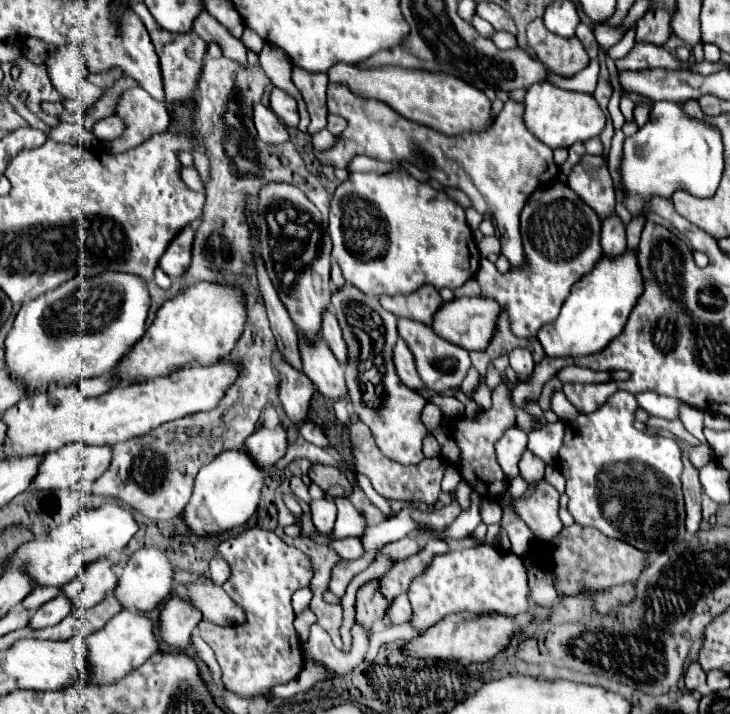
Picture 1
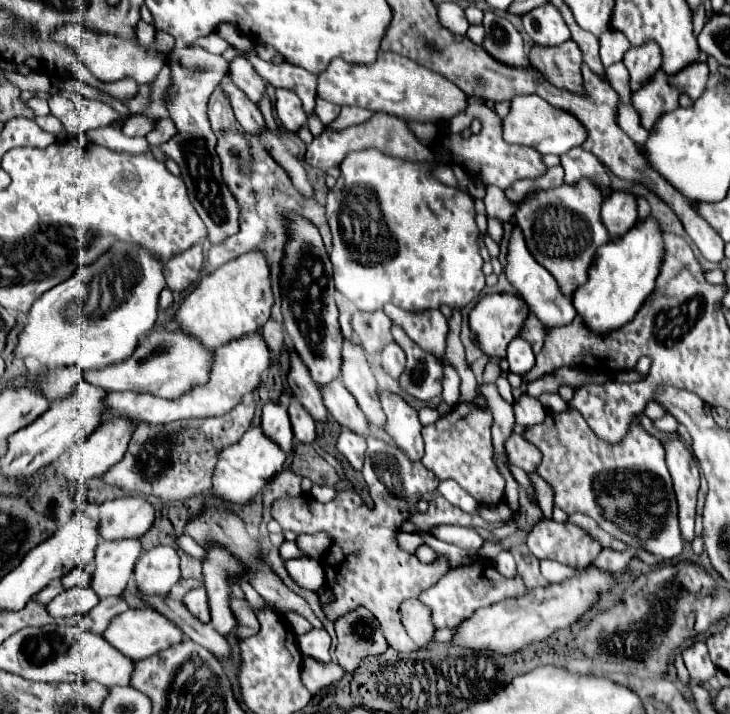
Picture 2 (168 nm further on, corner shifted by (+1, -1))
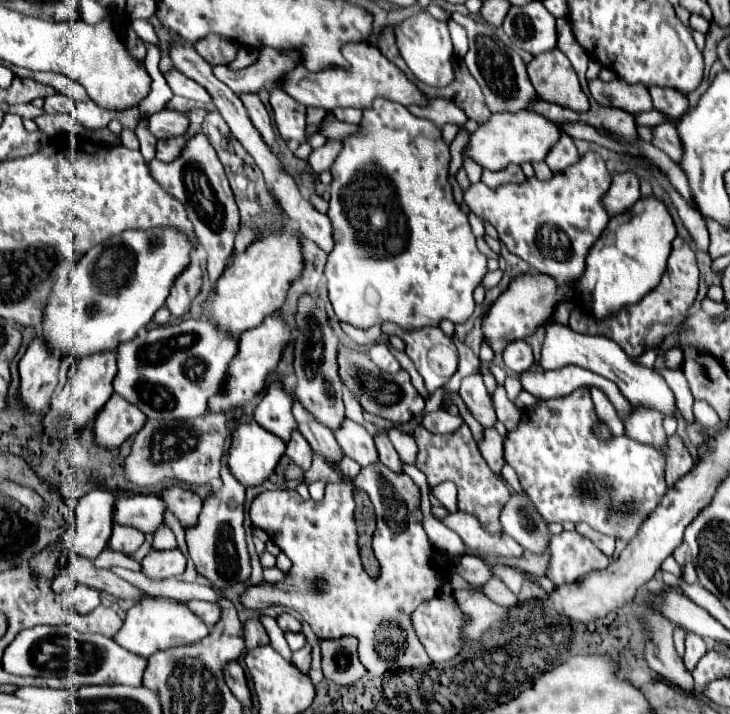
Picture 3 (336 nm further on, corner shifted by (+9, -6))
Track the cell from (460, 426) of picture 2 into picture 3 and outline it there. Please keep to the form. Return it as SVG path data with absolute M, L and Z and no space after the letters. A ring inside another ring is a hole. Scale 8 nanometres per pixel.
M463 423L455 433L435 435L435 433L429 433L423 425L419 425L415 429L413 437L419 447L415 467L427 475L429 487L435 487L443 481L453 481L459 489L457 511L471 513L487 533L501 535L503 529L499 523L499 511L503 509L503 503L507 501L509 487L501 477L497 477L487 467L487 463L483 463L483 457L479 455L479 449L475 447L475 439L471 435L469 427Z

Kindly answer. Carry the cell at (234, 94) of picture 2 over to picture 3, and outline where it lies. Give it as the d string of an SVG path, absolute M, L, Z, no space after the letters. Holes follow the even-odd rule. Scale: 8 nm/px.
M171 69L167 73L163 73L167 85L171 87L171 91L175 95L181 95L181 97L187 97L187 99L195 99L195 101L203 101L203 103L211 103L211 97L207 95L207 91L203 87L199 87L199 83L183 77L179 71Z

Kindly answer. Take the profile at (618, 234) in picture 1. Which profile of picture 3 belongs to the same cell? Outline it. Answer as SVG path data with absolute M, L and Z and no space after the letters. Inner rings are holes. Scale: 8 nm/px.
M631 171L617 173L613 177L611 189L603 197L603 205L607 207L607 213L613 217L613 215L619 215L625 209L629 209L639 197L641 197L639 177L635 173L631 173Z

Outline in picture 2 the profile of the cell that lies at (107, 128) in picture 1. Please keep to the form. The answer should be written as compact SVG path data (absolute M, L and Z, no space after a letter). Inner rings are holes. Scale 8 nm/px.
M131 116L125 120L121 132L125 136L145 136L153 128L153 120L145 116Z

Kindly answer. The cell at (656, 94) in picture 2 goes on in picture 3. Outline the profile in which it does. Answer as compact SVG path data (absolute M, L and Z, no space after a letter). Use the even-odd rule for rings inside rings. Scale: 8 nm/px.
M661 123L653 127L653 133L655 133L653 145L663 149L675 163L679 163L683 159L683 143L679 139L677 127L673 123Z

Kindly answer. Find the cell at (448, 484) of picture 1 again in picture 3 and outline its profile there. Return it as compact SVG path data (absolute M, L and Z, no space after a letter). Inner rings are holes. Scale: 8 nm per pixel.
M445 481L439 483L437 487L433 487L433 495L439 499L441 505L445 505L451 513L457 509L457 487L453 481Z

